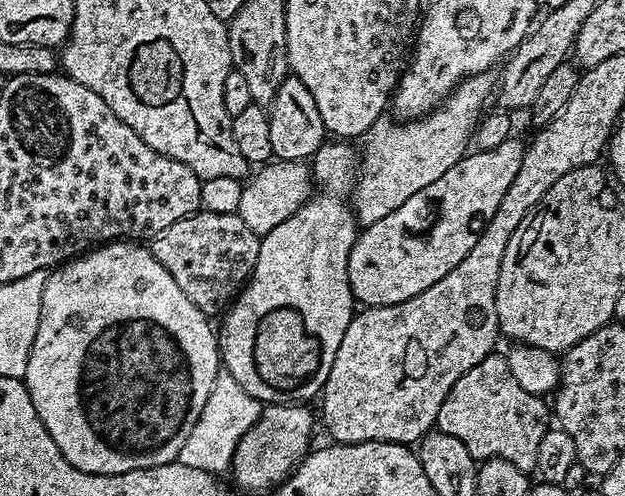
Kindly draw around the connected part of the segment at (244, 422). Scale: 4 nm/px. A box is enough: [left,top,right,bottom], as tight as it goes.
[178,368,263,475]

